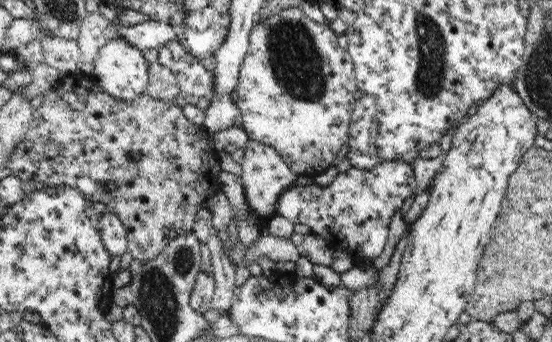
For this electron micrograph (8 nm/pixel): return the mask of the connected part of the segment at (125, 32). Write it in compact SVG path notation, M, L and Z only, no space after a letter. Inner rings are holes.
M169 20L143 22L137 26L121 26L116 23L118 36L126 40L131 46L137 50L145 50L145 48L160 49L166 42L177 40L176 29L172 28Z

